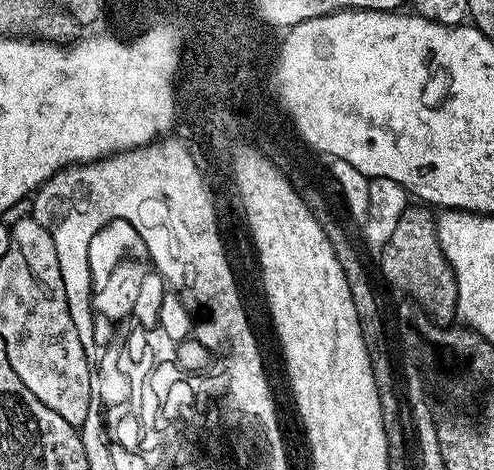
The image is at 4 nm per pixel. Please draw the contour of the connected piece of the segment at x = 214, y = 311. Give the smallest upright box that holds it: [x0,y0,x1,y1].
[32,139,248,417]

